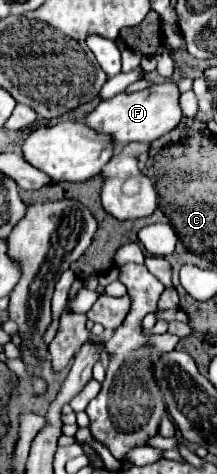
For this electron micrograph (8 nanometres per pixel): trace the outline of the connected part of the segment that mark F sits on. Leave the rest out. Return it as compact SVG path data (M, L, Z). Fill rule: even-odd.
M160 81L152 83L148 89L136 91L136 93L118 93L112 99L102 101L88 117L86 123L92 129L98 129L102 133L110 133L116 141L116 145L130 143L130 141L156 141L182 121L182 111L186 117L196 117L198 113L198 99L194 91L186 91L180 95L176 81ZM180 99L180 103L178 103ZM182 107L182 109L180 109Z

